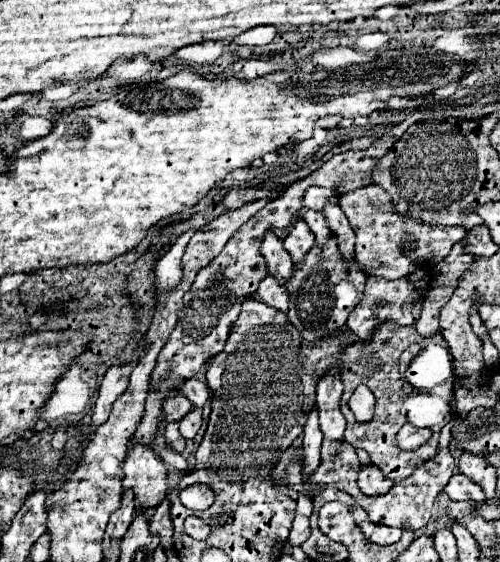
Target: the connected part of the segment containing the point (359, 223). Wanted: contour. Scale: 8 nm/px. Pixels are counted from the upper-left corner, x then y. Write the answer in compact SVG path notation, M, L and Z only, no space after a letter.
M369 185L341 195L341 209L349 219L357 243L355 243L355 261L367 275L379 275L385 279L399 279L415 271L415 267L435 266L443 261L451 247L465 237L463 227L433 227L421 225L413 219L401 217L391 203L391 197L379 185Z

